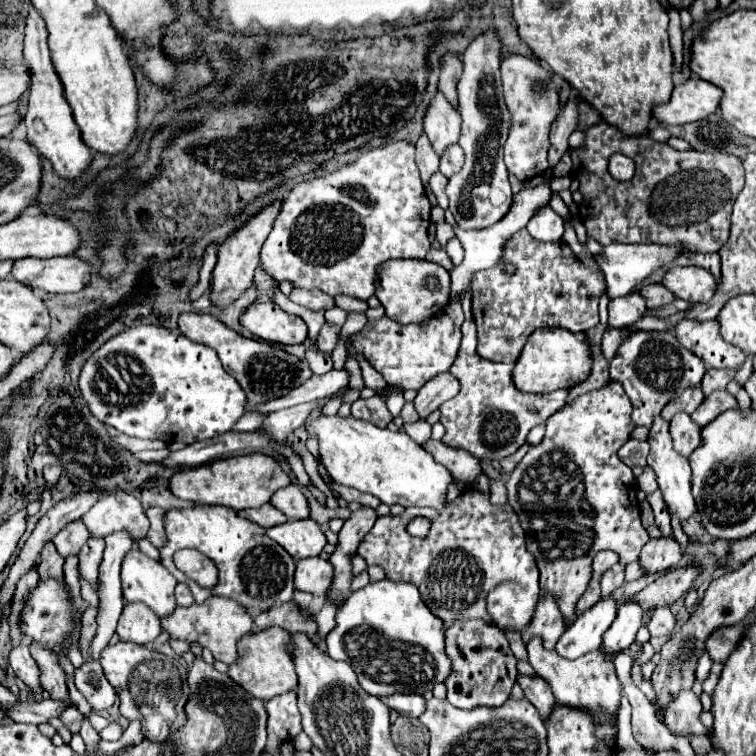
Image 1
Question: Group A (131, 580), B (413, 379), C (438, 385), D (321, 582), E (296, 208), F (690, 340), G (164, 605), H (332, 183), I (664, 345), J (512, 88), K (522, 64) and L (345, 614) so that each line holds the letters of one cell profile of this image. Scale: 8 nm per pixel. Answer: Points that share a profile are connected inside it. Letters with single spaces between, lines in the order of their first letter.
A G
B
C
D
E H
F
I
J K
L

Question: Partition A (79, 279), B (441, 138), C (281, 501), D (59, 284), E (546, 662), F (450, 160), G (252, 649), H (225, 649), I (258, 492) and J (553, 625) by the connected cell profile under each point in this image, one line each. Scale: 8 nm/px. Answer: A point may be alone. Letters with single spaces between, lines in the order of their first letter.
A D
B
C
E
F
G
H
I
J

